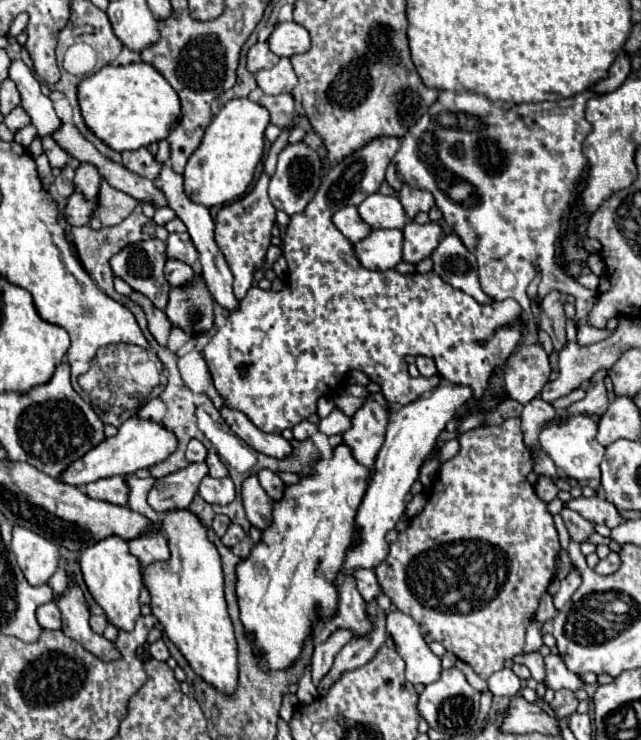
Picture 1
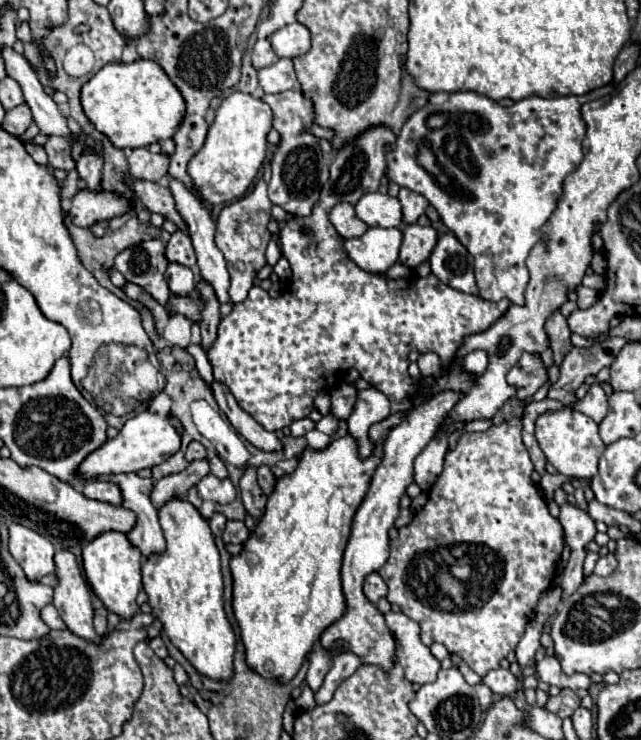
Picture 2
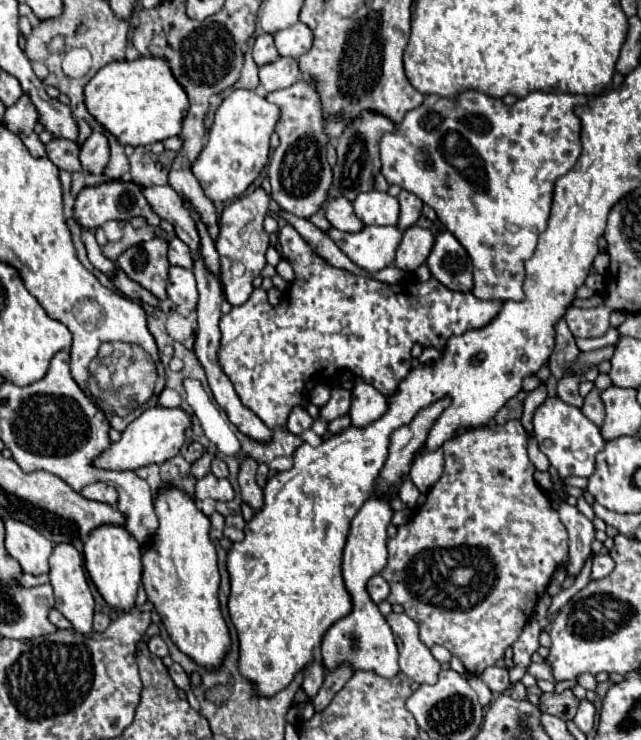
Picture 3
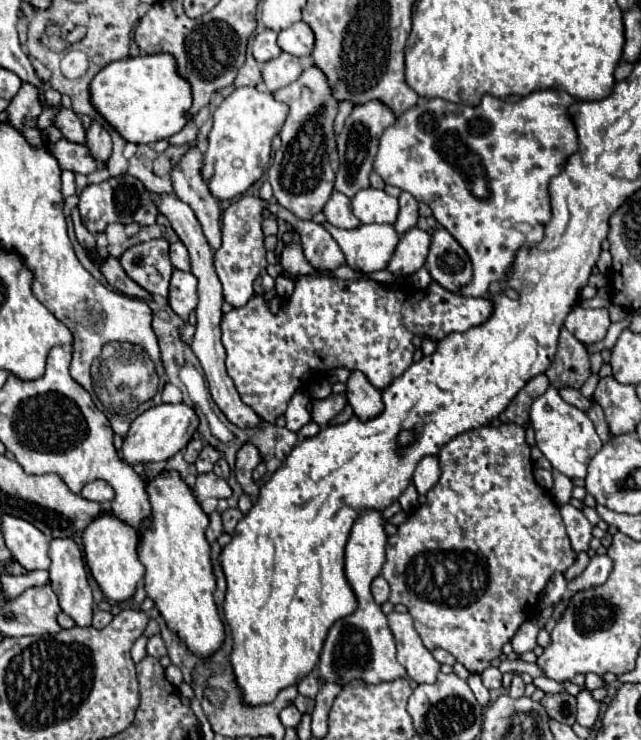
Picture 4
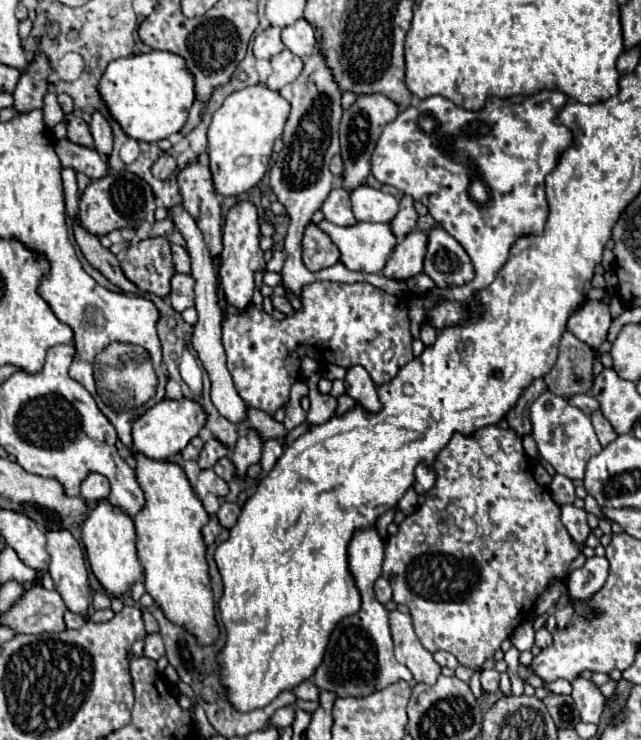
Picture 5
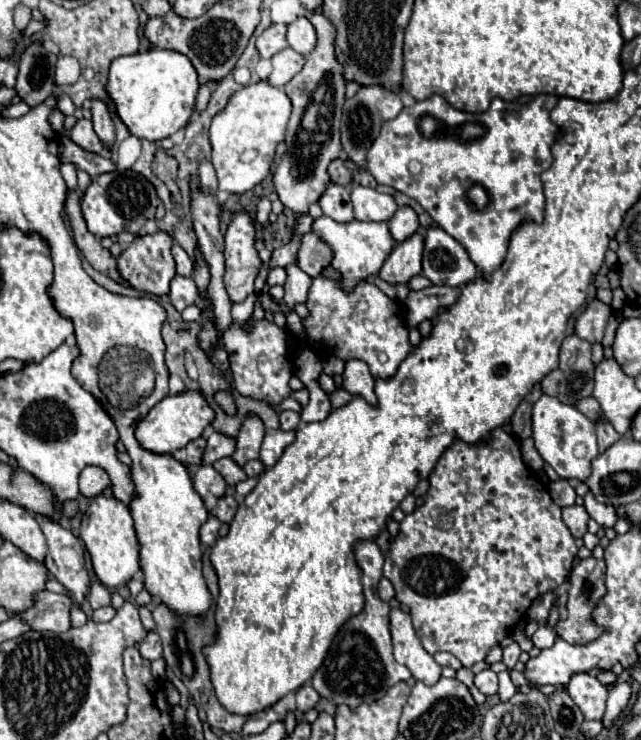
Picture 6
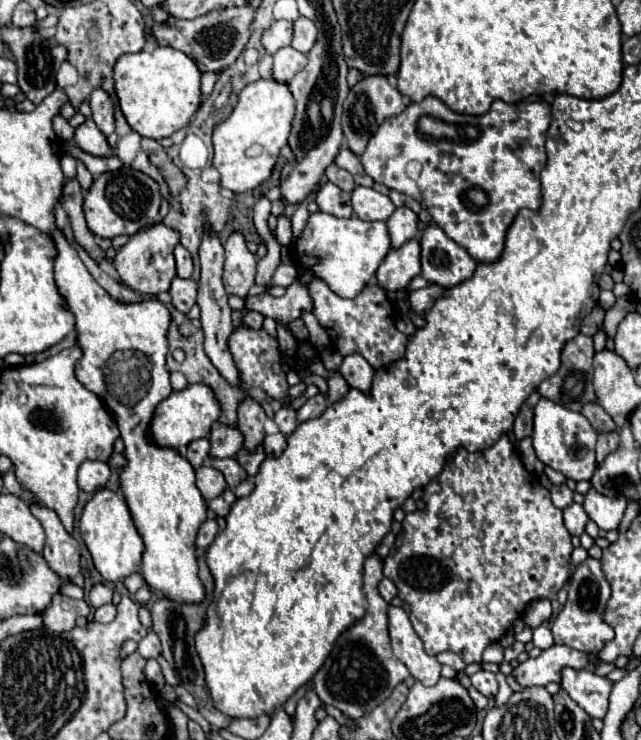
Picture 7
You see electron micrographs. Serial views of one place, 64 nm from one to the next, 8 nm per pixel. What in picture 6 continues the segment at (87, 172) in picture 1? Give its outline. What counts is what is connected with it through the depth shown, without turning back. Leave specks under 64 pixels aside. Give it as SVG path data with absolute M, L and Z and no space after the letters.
M92 100L92 126L104 148L110 148L114 142L114 124L110 120L106 104L100 100Z

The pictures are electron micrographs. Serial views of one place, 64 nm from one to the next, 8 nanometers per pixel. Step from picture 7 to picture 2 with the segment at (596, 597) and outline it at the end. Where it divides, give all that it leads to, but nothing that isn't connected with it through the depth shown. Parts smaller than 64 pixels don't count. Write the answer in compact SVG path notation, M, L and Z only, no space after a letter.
M614 554L602 556L602 558L596 562L594 574L598 574L598 576L608 576L608 574L612 574L612 572L616 570L616 566L618 566L618 560L616 560Z

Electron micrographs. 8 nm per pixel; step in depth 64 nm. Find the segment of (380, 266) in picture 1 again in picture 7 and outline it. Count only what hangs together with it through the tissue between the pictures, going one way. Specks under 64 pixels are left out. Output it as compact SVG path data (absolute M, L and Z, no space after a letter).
M316 212L310 214L308 226L292 250L294 258L300 258L304 254L318 256L320 262L314 266L314 276L322 278L336 294L352 298L376 274L380 262L390 250L390 236L384 222L364 222L356 216L336 218L326 212Z

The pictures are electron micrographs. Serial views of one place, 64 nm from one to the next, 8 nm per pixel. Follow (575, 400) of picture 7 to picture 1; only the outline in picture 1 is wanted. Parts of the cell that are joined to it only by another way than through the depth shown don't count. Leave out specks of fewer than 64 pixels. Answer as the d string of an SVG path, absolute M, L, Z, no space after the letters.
M552 290L540 304L540 330L550 334L556 350L562 350L566 344L564 324L566 324L564 298L558 290Z

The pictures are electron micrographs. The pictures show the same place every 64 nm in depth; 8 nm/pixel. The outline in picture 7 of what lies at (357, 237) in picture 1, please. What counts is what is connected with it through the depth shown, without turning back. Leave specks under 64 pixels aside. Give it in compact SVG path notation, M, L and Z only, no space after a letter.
M324 182L316 194L316 204L322 212L332 214L336 218L350 218L352 206L350 206L350 194L340 190L332 182Z

